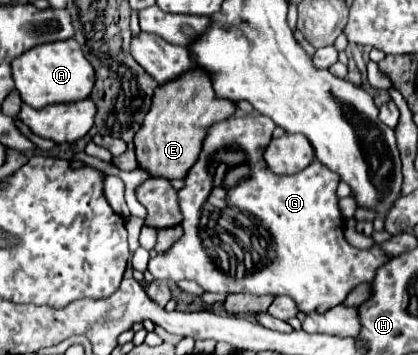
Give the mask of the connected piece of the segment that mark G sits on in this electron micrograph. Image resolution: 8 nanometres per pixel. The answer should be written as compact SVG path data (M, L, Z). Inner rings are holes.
M243 116L217 122L201 148L197 162L191 166L185 188L179 192L183 210L183 236L167 254L149 260L149 272L155 280L195 280L207 292L249 292L249 294L287 294L297 302L301 312L325 312L343 302L343 298L361 282L375 278L379 266L391 256L379 246L371 250L353 248L343 236L343 216L339 210L337 186L339 174L327 170L319 160L313 160L299 174L279 176L269 170L263 160L261 145L268 145L275 122L267 116ZM223 164L229 168L223 172Z

